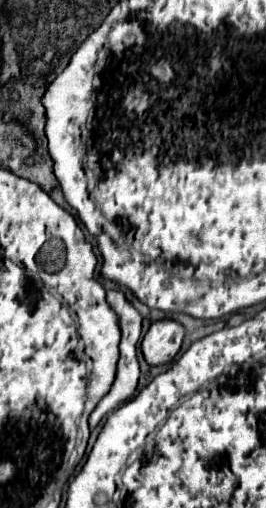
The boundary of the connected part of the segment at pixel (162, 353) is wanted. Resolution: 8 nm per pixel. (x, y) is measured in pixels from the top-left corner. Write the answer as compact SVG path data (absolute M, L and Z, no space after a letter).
M174 319L154 321L142 339L142 353L150 365L170 363L184 341L184 327Z

